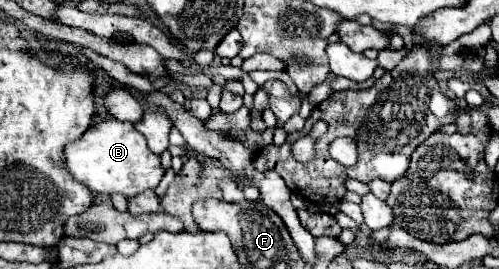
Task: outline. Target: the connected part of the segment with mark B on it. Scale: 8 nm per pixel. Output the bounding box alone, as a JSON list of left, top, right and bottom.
[64,119,164,199]

